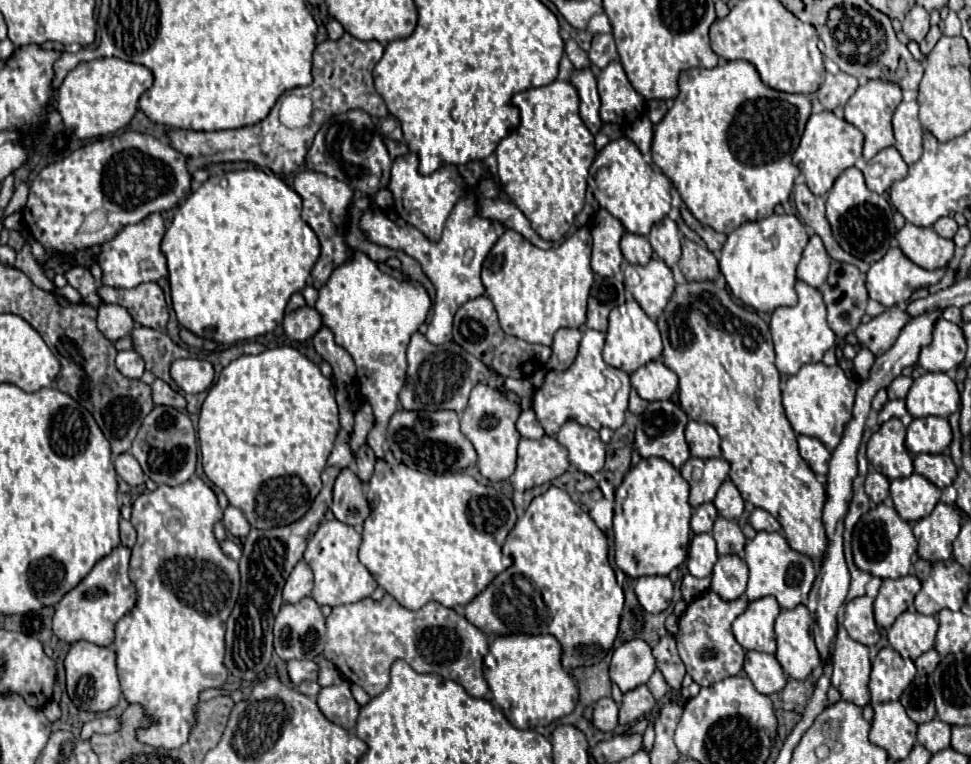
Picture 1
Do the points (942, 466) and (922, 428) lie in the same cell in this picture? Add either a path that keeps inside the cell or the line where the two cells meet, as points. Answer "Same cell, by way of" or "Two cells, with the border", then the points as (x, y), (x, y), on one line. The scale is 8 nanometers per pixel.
Two cells, with the border (913, 456), (922, 453), (938, 454), (944, 452)

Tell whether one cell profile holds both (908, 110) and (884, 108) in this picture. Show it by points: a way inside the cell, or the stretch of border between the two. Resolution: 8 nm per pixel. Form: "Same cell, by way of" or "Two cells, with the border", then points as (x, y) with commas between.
Two cells, with the border (894, 146), (895, 137), (893, 134), (892, 117), (896, 107), (905, 98)

